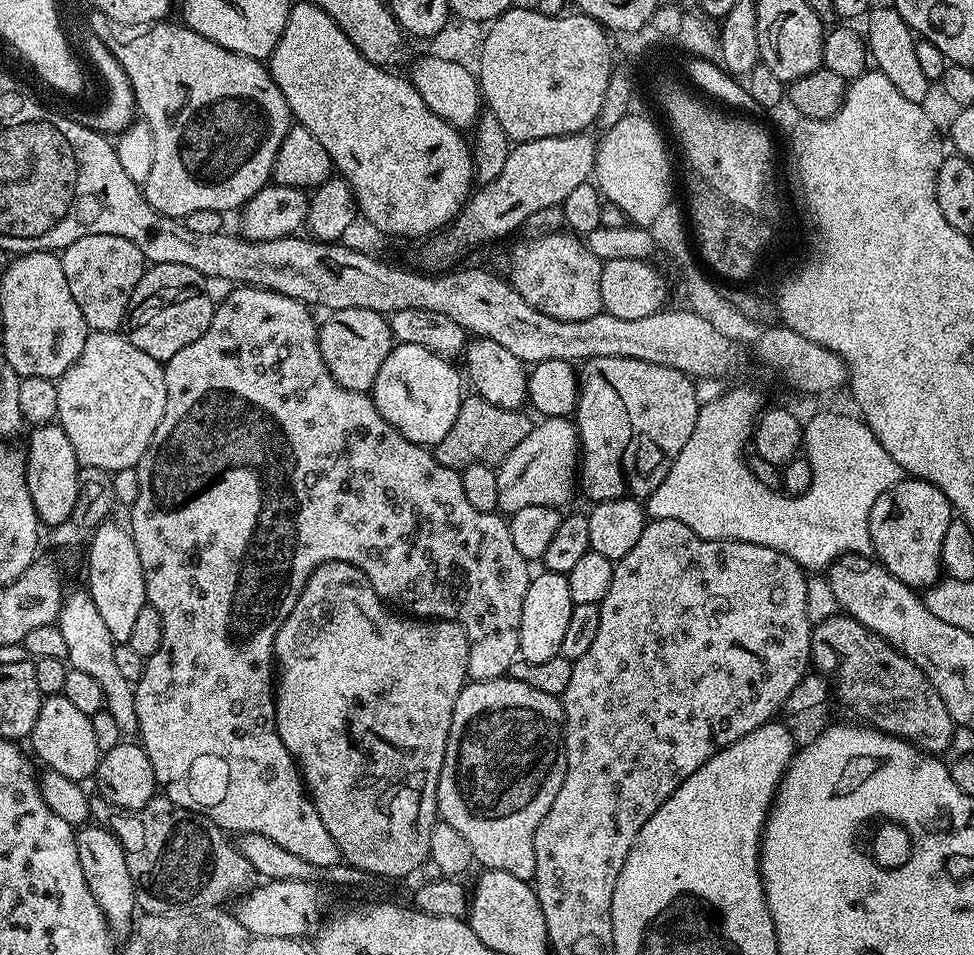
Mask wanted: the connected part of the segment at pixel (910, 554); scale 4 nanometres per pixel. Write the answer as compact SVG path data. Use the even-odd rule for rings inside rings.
M905 478L896 485L890 486L877 501L869 516L869 534L872 539L872 549L875 559L883 565L884 569L892 576L904 576L904 572L916 572L916 560L924 560L924 548L936 548L936 544L942 546L946 538L946 530L954 519L952 503L946 498L946 494L940 488L935 488L929 480Z

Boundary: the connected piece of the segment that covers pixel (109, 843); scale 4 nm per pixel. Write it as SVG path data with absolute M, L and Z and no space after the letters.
M88 824L77 831L76 849L78 850L79 865L82 866L83 877L86 878L90 892L94 894L94 900L98 902L98 906L104 913L109 928L113 933L127 934L132 931L134 916L128 912L111 912L111 910L112 908L124 908L127 904L135 905L138 893L129 867L126 865L124 848L115 833L107 827L104 828Z

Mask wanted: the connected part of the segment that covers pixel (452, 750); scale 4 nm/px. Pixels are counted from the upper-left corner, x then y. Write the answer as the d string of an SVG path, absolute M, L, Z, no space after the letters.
M504 674L494 680L465 683L454 702L446 754L436 787L436 811L441 821L466 838L477 865L514 874L519 880L535 881L534 834L538 822L546 818L546 810L554 806L565 774L564 705L557 697Z

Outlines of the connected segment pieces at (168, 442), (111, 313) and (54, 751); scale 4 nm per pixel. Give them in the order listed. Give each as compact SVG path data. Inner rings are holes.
M236 286L231 290L233 292L224 301L216 304L216 313L210 326L206 326L206 334L190 342L190 346L182 346L182 350L178 350L178 354L164 364L166 410L136 468L140 489L137 500L130 505L130 531L138 550L138 562L142 562L148 603L158 610L158 614L162 614L162 642L155 654L147 657L142 678L134 685L138 740L144 749L150 772L152 768L157 782L164 787L161 788L163 795L170 802L207 816L225 833L262 834L270 842L278 842L278 846L290 850L290 854L298 854L298 858L306 858L306 862L321 869L341 863L340 848L334 838L330 838L330 830L322 826L322 818L306 791L302 773L276 732L274 699L276 635L290 610L294 610L294 602L298 602L308 575L326 562L344 560L364 573L381 600L391 602L397 609L416 618L436 618L436 610L442 610L444 606L444 584L448 584L450 578L456 580L456 576L464 578L474 570L474 564L492 564L496 572L504 564L502 568L508 568L508 572L514 574L530 572L530 564L522 554L518 554L514 538L510 538L508 520L503 515L474 510L474 506L466 502L457 469L442 466L442 462L438 462L425 445L410 442L394 426L390 426L390 422L382 418L369 393L346 390L332 377L322 358L318 320L312 317L313 309L309 305L286 294L271 292L269 288Z
M90 234L63 249L60 261L70 294L74 294L74 302L78 302L78 310L82 310L82 318L86 318L89 329L120 332L128 315L130 298L146 271L142 250L138 250L134 242L114 234Z
M63 694L41 699L30 743L36 751L35 759L40 759L51 771L66 774L66 778L77 782L84 782L87 776L88 779L95 777L102 753L98 746L98 738L94 738L92 717L82 714L82 710L77 710L70 703L70 698Z

